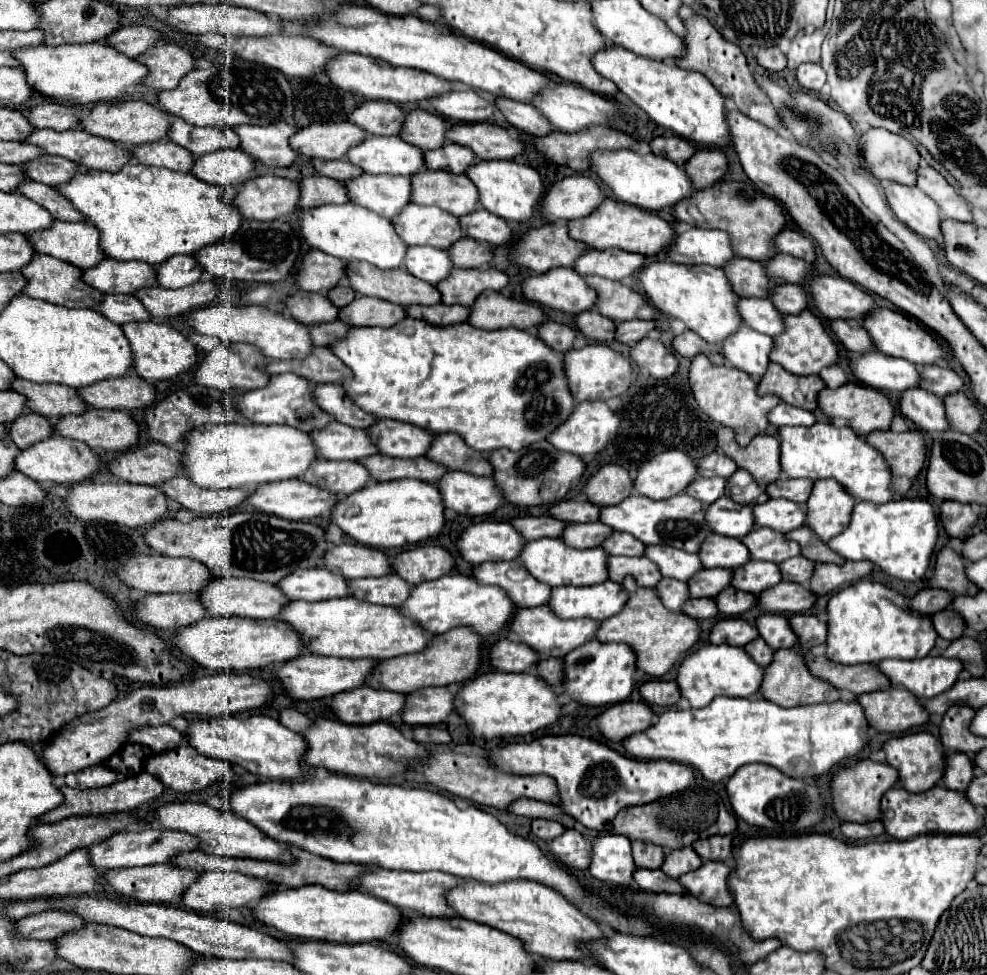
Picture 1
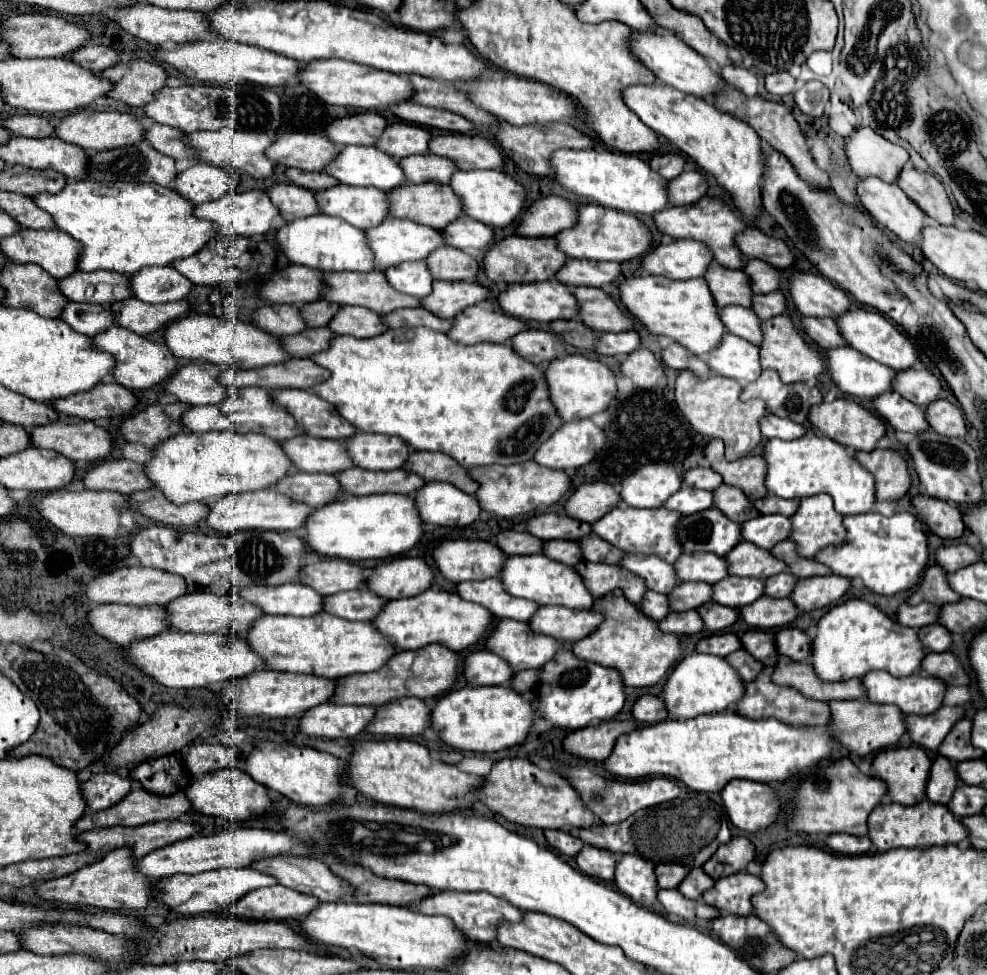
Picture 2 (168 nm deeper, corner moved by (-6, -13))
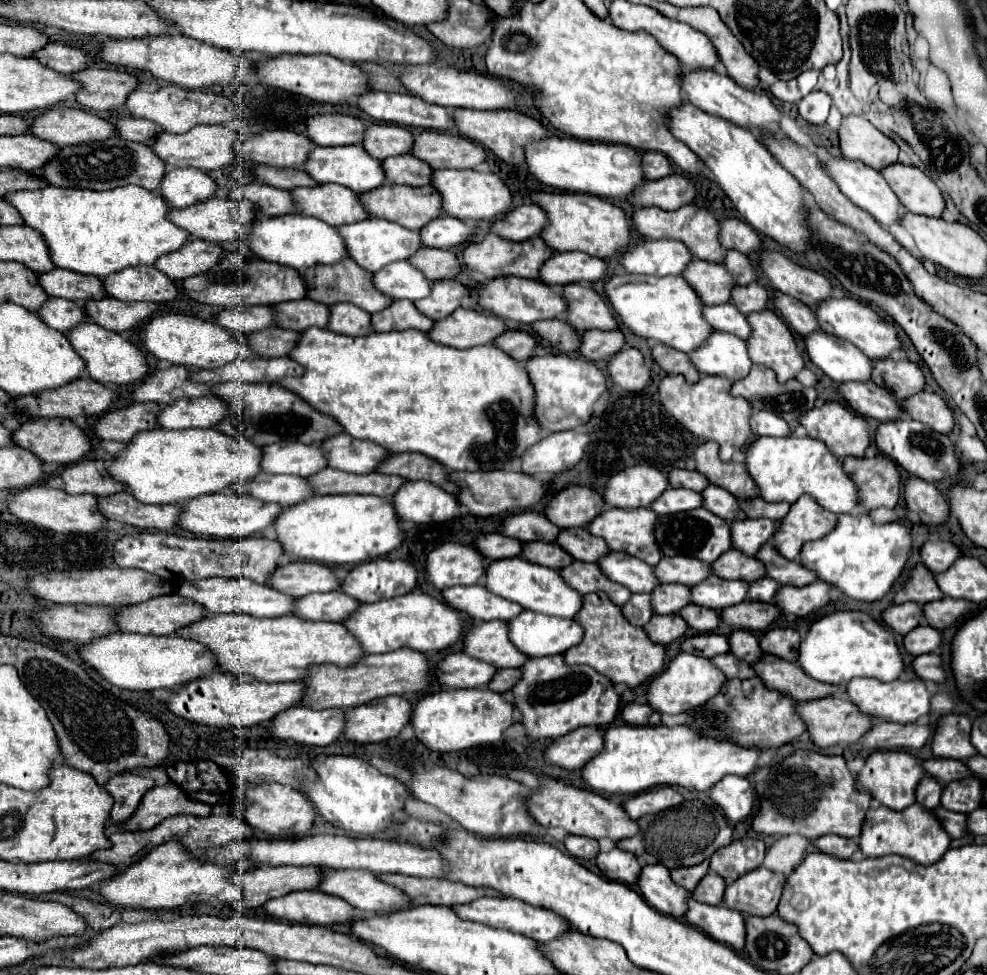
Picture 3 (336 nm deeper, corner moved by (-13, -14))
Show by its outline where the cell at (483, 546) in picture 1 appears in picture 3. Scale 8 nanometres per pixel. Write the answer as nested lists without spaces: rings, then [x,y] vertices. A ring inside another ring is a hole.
[[[444,543],[426,555],[424,571],[436,589],[476,585],[484,577],[484,557],[472,545]]]

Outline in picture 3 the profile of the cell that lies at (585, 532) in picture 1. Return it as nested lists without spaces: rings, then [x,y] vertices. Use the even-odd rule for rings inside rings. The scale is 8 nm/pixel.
[[[540,541],[522,543],[522,555],[520,557],[528,559],[530,563],[540,563],[544,567],[556,567],[556,571],[574,561],[556,543],[540,543]]]

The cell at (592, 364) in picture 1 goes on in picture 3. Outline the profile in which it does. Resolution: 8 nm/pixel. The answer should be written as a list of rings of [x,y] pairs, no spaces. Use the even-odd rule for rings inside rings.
[[[542,355],[528,359],[524,363],[524,371],[528,371],[536,389],[536,403],[532,415],[548,433],[568,431],[576,429],[578,425],[584,425],[592,415],[594,401],[602,393],[606,393],[606,377],[592,361],[582,357]]]

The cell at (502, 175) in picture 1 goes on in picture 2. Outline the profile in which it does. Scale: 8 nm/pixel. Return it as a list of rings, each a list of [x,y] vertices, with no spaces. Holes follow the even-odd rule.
[[[457,170],[451,178],[451,188],[463,200],[463,214],[493,228],[503,228],[515,222],[525,206],[525,188],[509,174],[497,170]]]

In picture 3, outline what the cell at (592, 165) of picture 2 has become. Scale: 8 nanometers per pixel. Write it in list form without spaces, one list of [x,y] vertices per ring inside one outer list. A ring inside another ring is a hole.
[[[550,135],[548,139],[528,143],[528,147],[524,147],[524,157],[528,173],[532,173],[540,183],[560,191],[626,199],[646,181],[640,169],[640,155],[626,145],[588,143],[574,137]]]

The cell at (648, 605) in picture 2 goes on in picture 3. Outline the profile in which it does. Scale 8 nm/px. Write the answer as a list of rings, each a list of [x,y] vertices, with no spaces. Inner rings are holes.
[[[642,593],[642,595],[632,595],[632,599],[628,599],[628,603],[622,605],[622,615],[632,623],[632,625],[646,625],[650,621],[650,617],[654,615],[650,609],[650,595]]]

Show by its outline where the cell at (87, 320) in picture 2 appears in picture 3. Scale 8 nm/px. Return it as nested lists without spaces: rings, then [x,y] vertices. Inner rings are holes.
[[[48,297],[36,315],[42,319],[42,323],[62,333],[76,327],[82,321],[88,321],[88,317],[84,317],[82,305],[78,305],[76,301],[56,297]]]

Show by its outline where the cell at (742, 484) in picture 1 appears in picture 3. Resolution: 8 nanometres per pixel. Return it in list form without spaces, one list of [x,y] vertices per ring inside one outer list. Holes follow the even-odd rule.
[[[708,485],[700,495],[704,499],[704,507],[708,507],[708,511],[712,511],[714,515],[720,515],[720,519],[724,519],[724,521],[746,519],[746,515],[738,507],[738,501],[722,487]]]

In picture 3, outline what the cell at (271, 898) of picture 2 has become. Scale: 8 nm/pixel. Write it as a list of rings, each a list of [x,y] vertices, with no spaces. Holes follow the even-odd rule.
[[[292,891],[284,897],[268,901],[264,907],[278,919],[304,925],[346,923],[354,915],[352,905],[324,891]]]

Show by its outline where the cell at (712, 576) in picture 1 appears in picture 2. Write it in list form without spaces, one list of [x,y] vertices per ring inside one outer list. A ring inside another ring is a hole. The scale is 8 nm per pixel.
[[[683,582],[673,592],[669,592],[671,608],[675,612],[695,610],[697,606],[711,602],[711,596],[713,596],[713,586],[705,582]]]

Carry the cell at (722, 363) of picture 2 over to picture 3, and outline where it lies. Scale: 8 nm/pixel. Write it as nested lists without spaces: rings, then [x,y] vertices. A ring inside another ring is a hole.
[[[712,331],[696,351],[688,353],[688,357],[700,373],[720,375],[732,381],[744,379],[752,367],[744,339],[736,339],[736,335],[720,331]]]

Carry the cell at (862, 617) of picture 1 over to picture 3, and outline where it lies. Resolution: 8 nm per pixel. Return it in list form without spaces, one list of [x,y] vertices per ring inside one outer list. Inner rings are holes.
[[[836,611],[818,619],[798,647],[798,665],[808,677],[830,685],[846,685],[854,677],[894,681],[904,671],[894,635],[860,611]]]

